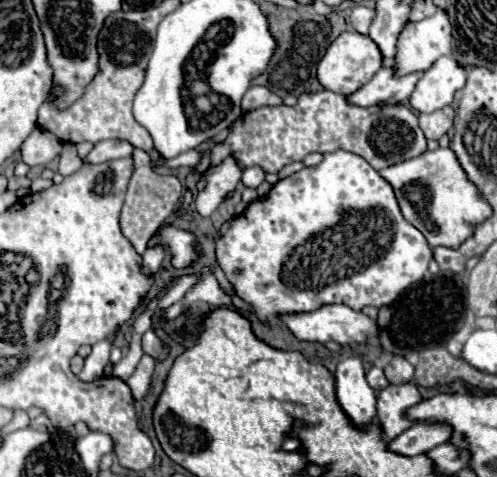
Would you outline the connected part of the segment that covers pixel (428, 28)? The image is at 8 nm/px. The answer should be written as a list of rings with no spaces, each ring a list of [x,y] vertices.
[[[444,9],[418,23],[408,23],[398,39],[398,75],[426,71],[438,57],[452,51],[452,25]]]

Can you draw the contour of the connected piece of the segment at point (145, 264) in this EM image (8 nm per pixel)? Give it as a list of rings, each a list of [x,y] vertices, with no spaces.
[[[154,247],[154,249],[146,249],[144,255],[142,255],[142,273],[146,277],[154,277],[160,269],[160,263],[162,263],[162,257],[164,257],[164,251],[162,247]]]

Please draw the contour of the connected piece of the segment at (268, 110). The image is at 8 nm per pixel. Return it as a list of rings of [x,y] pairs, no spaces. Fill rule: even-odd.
[[[324,89],[324,91],[318,91],[318,93],[302,93],[300,99],[298,99],[298,103],[296,103],[294,107],[288,107],[288,105],[278,105],[278,107],[258,107],[258,109],[252,109],[252,111],[248,111],[248,113],[242,113],[242,115],[232,123],[228,137],[226,137],[222,143],[216,143],[216,145],[212,147],[212,151],[210,151],[210,167],[208,167],[208,171],[210,171],[212,167],[216,167],[216,165],[222,165],[222,161],[224,161],[228,155],[232,155],[232,157],[236,159],[236,165],[238,165],[242,171],[248,169],[248,167],[256,167],[256,165],[260,165],[260,167],[264,169],[264,173],[278,173],[284,165],[294,163],[294,161],[302,161],[302,159],[304,159],[306,155],[310,155],[310,153],[330,153],[330,151],[336,151],[336,149],[352,151],[352,153],[364,157],[364,159],[366,159],[366,161],[368,161],[376,171],[380,171],[380,169],[384,169],[384,167],[390,167],[390,165],[402,163],[402,161],[406,161],[406,159],[412,159],[412,157],[418,157],[420,153],[424,153],[424,151],[426,151],[426,137],[424,137],[422,129],[418,127],[418,115],[416,115],[412,109],[404,107],[404,105],[372,105],[372,107],[356,107],[356,105],[348,103],[348,97]]]

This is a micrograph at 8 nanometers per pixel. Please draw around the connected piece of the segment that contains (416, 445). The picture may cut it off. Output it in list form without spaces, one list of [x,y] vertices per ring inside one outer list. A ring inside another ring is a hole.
[[[432,421],[432,423],[420,423],[392,439],[390,449],[400,455],[418,455],[428,449],[434,449],[436,445],[442,445],[444,441],[450,441],[452,427]]]

